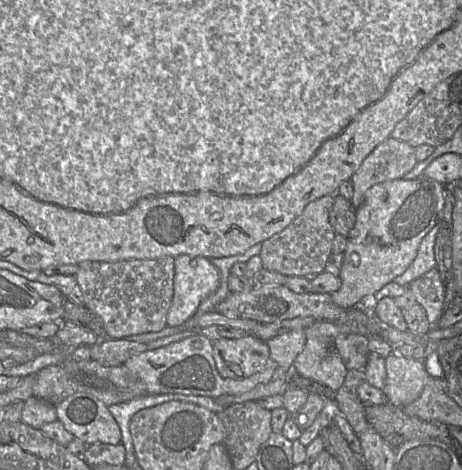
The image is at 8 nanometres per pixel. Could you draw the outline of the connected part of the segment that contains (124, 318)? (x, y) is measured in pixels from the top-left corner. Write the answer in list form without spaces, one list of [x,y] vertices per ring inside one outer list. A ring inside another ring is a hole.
[[[175,257],[83,261],[78,264],[78,271],[75,276],[84,295],[84,305],[102,319],[106,336],[120,339],[130,335],[160,331],[167,326],[167,314],[174,294]]]

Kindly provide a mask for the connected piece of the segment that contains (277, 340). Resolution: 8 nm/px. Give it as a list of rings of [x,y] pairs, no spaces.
[[[292,330],[269,339],[267,344],[270,349],[271,363],[278,365],[287,372],[305,346],[306,335],[304,330]]]

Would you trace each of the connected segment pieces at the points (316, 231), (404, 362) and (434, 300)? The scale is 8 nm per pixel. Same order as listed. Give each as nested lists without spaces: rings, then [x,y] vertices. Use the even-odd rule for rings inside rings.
[[[325,195],[310,202],[303,213],[295,218],[286,228],[263,241],[262,250],[259,254],[263,268],[279,272],[287,277],[305,277],[309,273],[322,273],[332,254],[332,244],[336,235],[329,221],[333,203],[334,195]]]
[[[391,353],[385,358],[386,381],[383,388],[388,402],[403,408],[421,395],[430,378],[424,361]]]
[[[437,266],[410,282],[407,288],[425,309],[431,327],[437,327],[445,309],[445,288]]]

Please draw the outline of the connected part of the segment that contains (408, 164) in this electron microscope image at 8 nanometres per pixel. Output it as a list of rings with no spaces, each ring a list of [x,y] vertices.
[[[389,137],[379,144],[352,175],[353,197],[350,200],[358,209],[366,192],[375,184],[402,178],[418,163],[415,148],[405,141]]]

